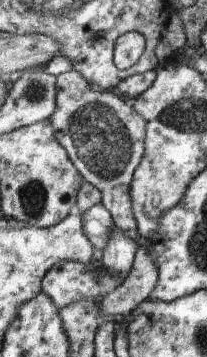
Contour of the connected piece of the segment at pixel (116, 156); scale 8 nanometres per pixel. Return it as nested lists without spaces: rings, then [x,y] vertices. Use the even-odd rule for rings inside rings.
[[[72,69],[57,76],[57,83],[59,90],[57,108],[51,117],[56,139],[67,149],[70,159],[76,164],[85,181],[103,191],[103,204],[112,212],[115,225],[136,241],[138,251],[139,223],[133,210],[131,185],[135,171],[139,169],[140,162],[143,161],[147,151],[147,119],[136,111],[130,99],[124,98],[115,90],[93,88],[83,73],[78,70]]]

